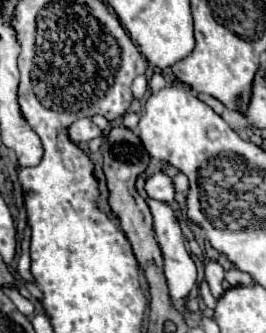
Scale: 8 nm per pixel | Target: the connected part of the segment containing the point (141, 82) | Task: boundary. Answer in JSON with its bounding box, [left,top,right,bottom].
[131,75,148,100]

